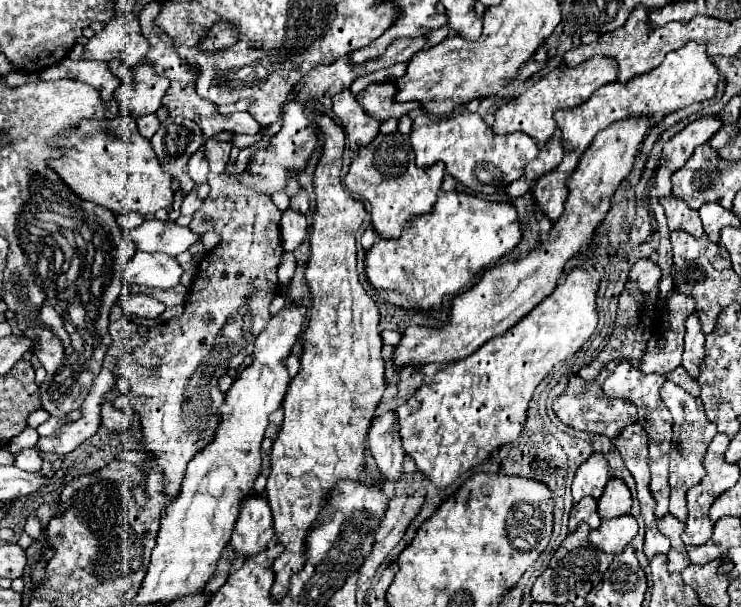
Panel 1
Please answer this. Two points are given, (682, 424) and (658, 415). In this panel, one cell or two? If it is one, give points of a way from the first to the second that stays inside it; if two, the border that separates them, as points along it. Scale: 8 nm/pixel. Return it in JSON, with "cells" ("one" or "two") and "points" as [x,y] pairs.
{"cells":"two","points":[[666,380],[661,390],[661,397],[673,418],[670,477],[668,480],[670,485],[669,503]]}

